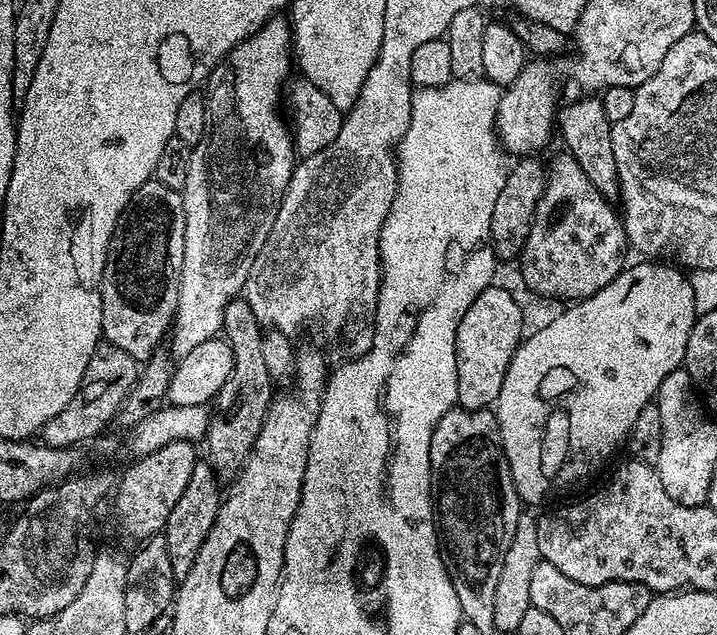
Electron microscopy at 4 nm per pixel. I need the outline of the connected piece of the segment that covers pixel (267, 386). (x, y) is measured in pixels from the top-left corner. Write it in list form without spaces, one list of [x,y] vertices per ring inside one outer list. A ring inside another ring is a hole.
[[[237,298],[228,303],[224,311],[222,336],[232,348],[232,373],[214,401],[216,412],[214,408],[208,422],[206,460],[217,480],[231,482],[242,471],[254,450],[254,442],[274,399],[274,381],[266,370],[266,361],[262,359],[262,326],[254,318],[247,300]]]

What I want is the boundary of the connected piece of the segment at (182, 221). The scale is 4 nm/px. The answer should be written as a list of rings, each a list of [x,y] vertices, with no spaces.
[[[154,178],[147,180],[132,195],[132,201],[120,215],[112,240],[108,244],[108,257],[100,279],[103,339],[118,346],[118,350],[126,350],[126,354],[130,354],[130,358],[138,362],[148,360],[154,350],[165,343],[174,323],[185,246],[186,214],[183,195],[162,186]]]

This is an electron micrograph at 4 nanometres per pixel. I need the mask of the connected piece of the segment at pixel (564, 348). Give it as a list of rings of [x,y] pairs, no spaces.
[[[640,262],[625,267],[619,272],[602,290],[598,290],[593,296],[588,296],[585,300],[577,300],[565,312],[560,312],[549,324],[544,324],[536,333],[525,335],[516,347],[514,358],[506,370],[506,378],[502,382],[502,390],[498,394],[494,411],[496,421],[500,423],[500,441],[504,447],[504,453],[510,466],[512,481],[516,487],[516,493],[520,496],[525,505],[536,504],[539,500],[544,500],[552,492],[552,487],[556,484],[556,476],[569,476],[572,480],[580,480],[583,476],[588,476],[603,460],[608,460],[612,456],[612,451],[616,447],[623,445],[628,439],[630,430],[634,422],[638,419],[638,414],[655,397],[656,392],[662,386],[662,378],[670,374],[674,369],[681,367],[686,354],[686,342],[690,338],[690,330],[694,326],[698,313],[694,310],[694,293],[690,291],[690,282],[687,275],[679,267],[668,262]]]

